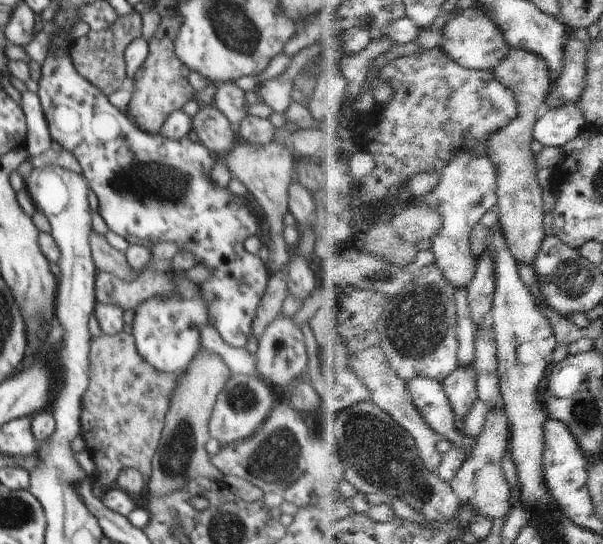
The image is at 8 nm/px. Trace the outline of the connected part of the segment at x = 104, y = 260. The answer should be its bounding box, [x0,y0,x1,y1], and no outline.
[88,231,141,282]

